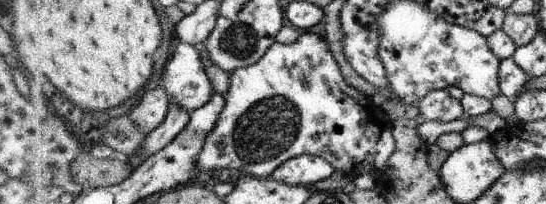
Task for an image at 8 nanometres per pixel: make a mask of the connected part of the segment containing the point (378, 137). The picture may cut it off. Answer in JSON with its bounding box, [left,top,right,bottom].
[199,29,396,180]

